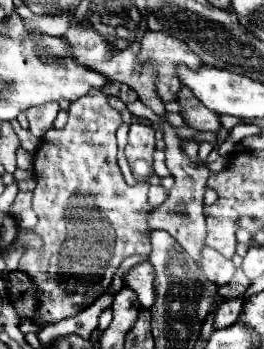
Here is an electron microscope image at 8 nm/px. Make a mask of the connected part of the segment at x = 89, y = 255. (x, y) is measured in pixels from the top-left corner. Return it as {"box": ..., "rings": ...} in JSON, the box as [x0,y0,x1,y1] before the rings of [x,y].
{"box":[19,90,151,324],"rings":[[[91,90],[77,102],[69,106],[69,120],[63,128],[51,128],[35,152],[35,178],[37,188],[33,190],[33,210],[39,216],[35,232],[43,238],[41,250],[25,250],[19,260],[21,272],[29,274],[35,284],[39,308],[31,322],[35,324],[55,324],[59,320],[79,314],[81,308],[93,304],[101,294],[107,292],[119,264],[131,254],[149,254],[149,234],[147,224],[151,204],[147,202],[147,182],[137,182],[129,186],[117,166],[117,138],[115,132],[123,124],[119,110],[111,108],[107,94],[101,90]]]}

